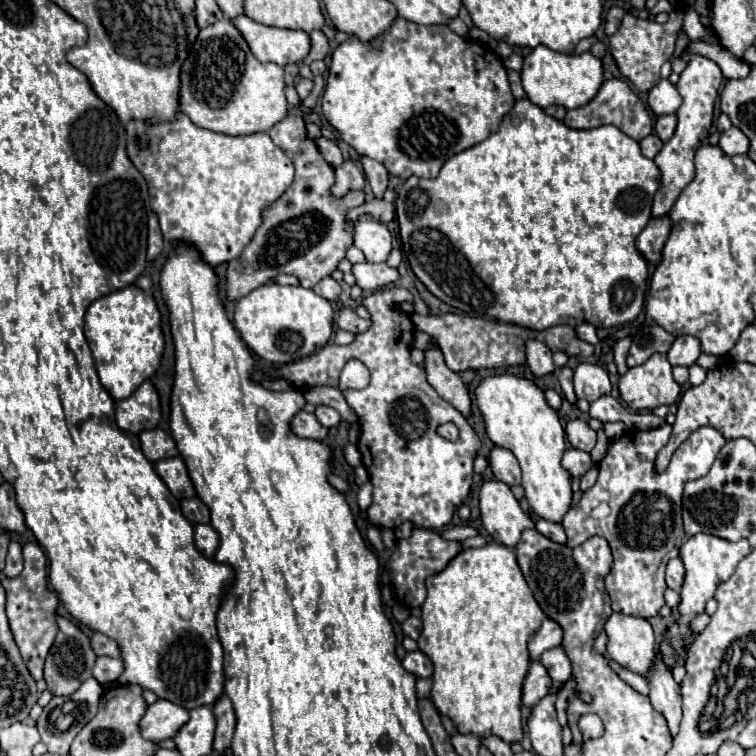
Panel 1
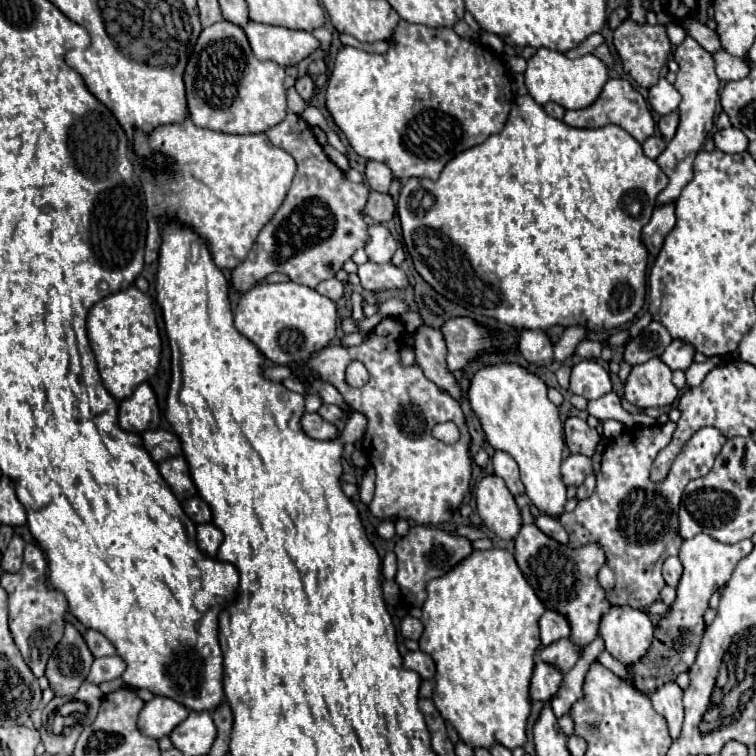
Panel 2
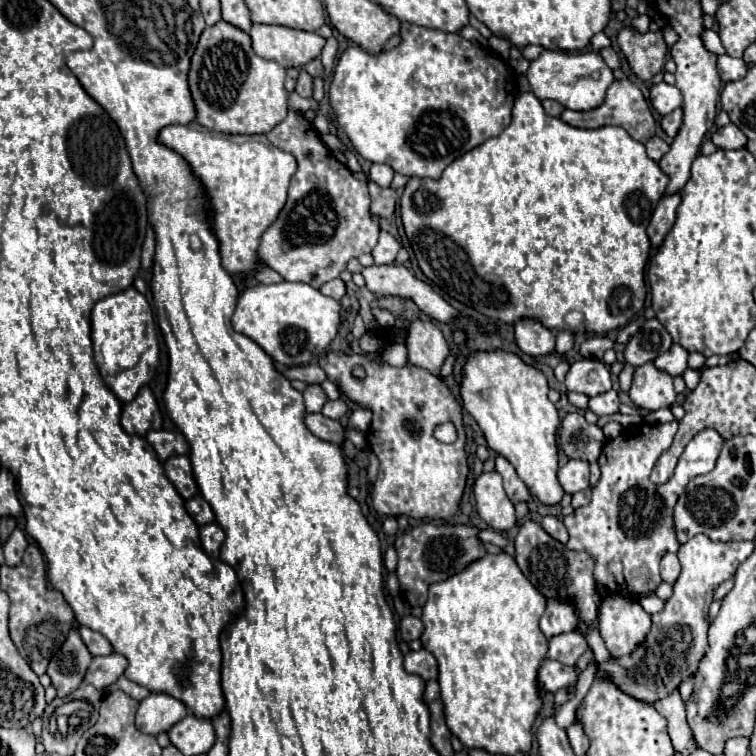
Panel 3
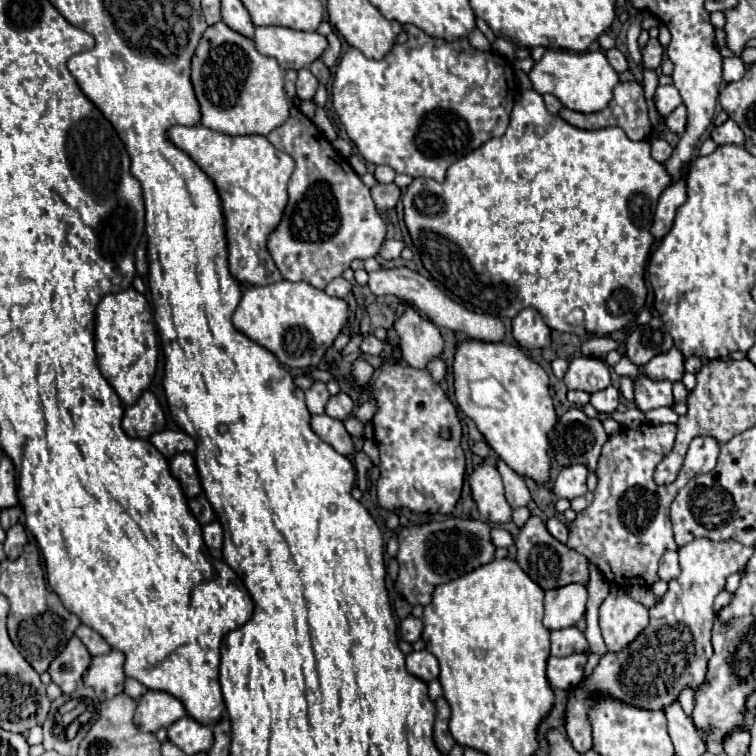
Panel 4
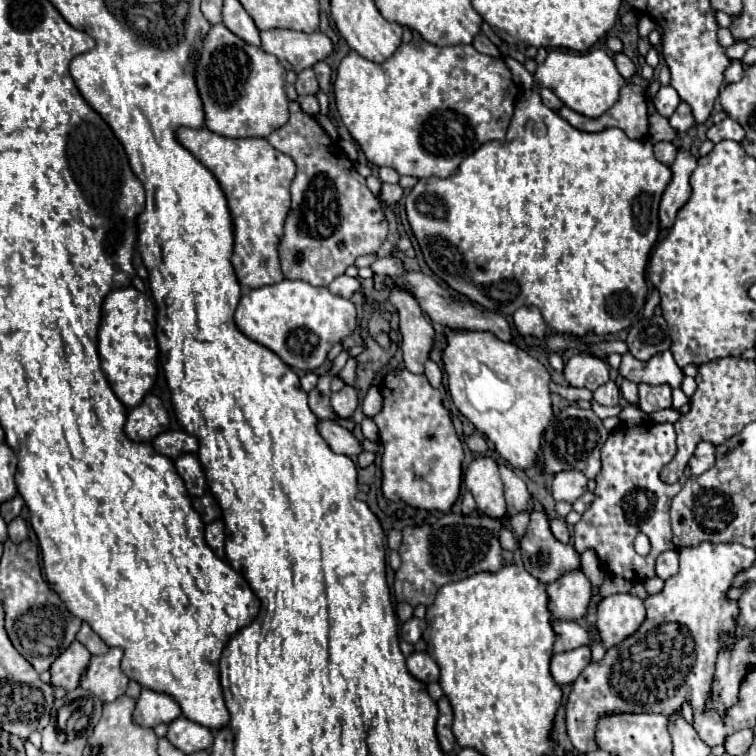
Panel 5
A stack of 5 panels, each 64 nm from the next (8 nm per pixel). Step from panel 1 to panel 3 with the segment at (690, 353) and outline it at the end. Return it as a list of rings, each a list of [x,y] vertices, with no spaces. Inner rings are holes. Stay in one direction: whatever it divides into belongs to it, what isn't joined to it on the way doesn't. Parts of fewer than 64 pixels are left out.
[[[672,344],[670,350],[666,350],[654,360],[654,364],[656,368],[666,370],[670,376],[684,374],[684,370],[688,368],[688,350],[684,350],[680,344]]]

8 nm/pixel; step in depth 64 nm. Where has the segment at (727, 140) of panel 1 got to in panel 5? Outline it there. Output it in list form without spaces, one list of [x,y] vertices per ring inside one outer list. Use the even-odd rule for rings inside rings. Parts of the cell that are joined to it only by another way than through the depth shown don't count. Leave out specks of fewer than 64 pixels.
[[[724,118],[720,124],[714,124],[712,128],[708,128],[708,140],[712,140],[714,144],[716,142],[722,142],[722,140],[734,140],[734,142],[742,142],[744,138],[744,128],[734,122],[732,118]]]

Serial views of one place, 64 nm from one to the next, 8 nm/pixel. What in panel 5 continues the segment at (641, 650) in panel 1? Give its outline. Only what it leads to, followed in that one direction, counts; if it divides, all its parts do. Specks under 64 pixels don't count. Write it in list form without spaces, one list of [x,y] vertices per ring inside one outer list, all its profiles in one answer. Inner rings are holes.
[[[612,594],[598,604],[596,616],[596,628],[600,630],[604,646],[614,648],[640,628],[646,620],[646,608],[632,594]]]

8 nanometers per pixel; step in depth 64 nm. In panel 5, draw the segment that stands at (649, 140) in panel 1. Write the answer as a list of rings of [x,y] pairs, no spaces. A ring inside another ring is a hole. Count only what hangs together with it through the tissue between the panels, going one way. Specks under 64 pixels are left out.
[[[656,142],[656,144],[654,144],[654,154],[656,154],[656,158],[658,158],[662,164],[670,166],[672,160],[676,158],[676,148],[674,148],[672,142]]]

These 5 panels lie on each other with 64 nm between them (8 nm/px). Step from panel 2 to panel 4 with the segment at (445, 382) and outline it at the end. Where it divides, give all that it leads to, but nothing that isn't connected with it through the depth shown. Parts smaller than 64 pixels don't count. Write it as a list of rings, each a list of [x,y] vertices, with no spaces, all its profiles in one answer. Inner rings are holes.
[[[410,306],[404,316],[394,322],[394,330],[400,336],[402,356],[412,368],[426,368],[426,364],[438,358],[444,350],[438,326],[416,314]]]

